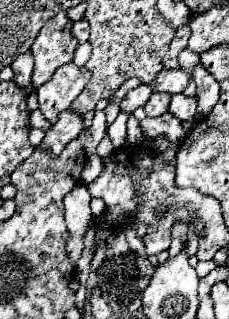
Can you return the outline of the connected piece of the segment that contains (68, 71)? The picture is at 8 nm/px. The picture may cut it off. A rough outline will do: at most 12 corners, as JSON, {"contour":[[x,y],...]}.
{"contour":[[60,66],[36,88],[40,112],[56,122],[90,82],[90,70]]}

